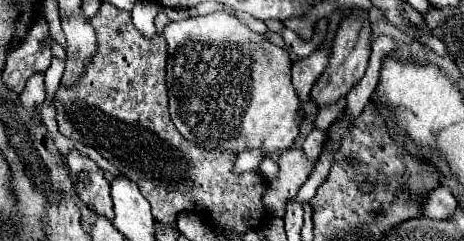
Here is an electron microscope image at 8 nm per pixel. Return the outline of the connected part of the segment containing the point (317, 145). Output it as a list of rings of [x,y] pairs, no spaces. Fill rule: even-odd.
[[[314,128],[314,130],[306,136],[304,146],[302,146],[304,152],[306,152],[306,156],[312,158],[312,160],[316,160],[316,158],[320,156],[320,152],[322,152],[322,144],[324,144],[324,140],[326,140],[326,132]]]

